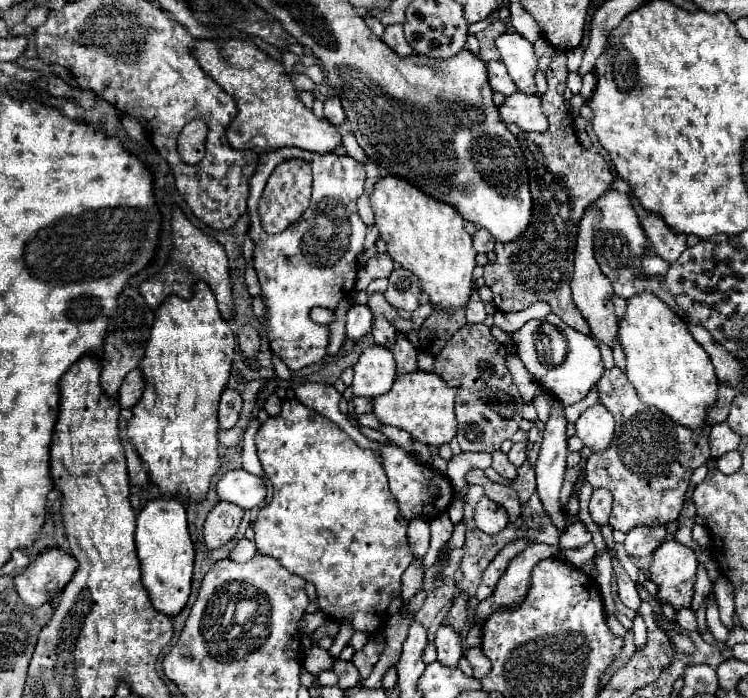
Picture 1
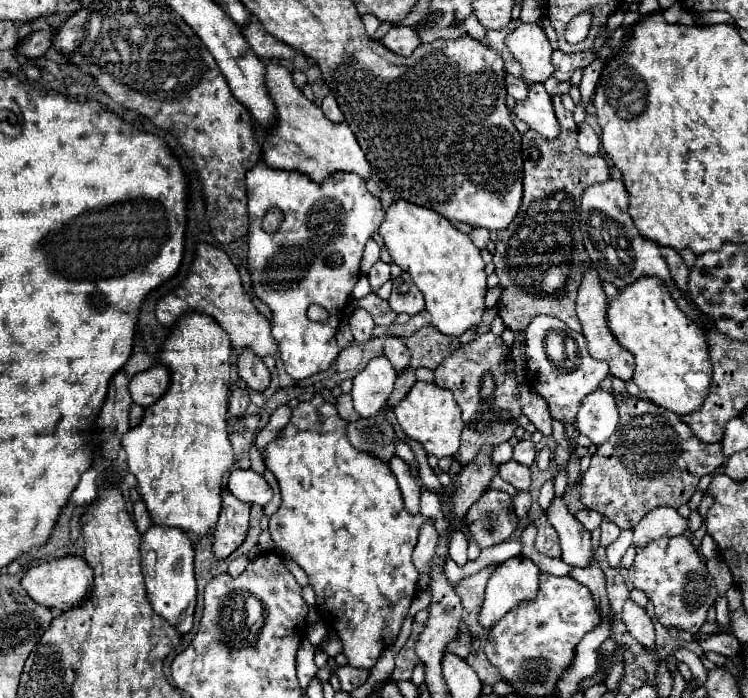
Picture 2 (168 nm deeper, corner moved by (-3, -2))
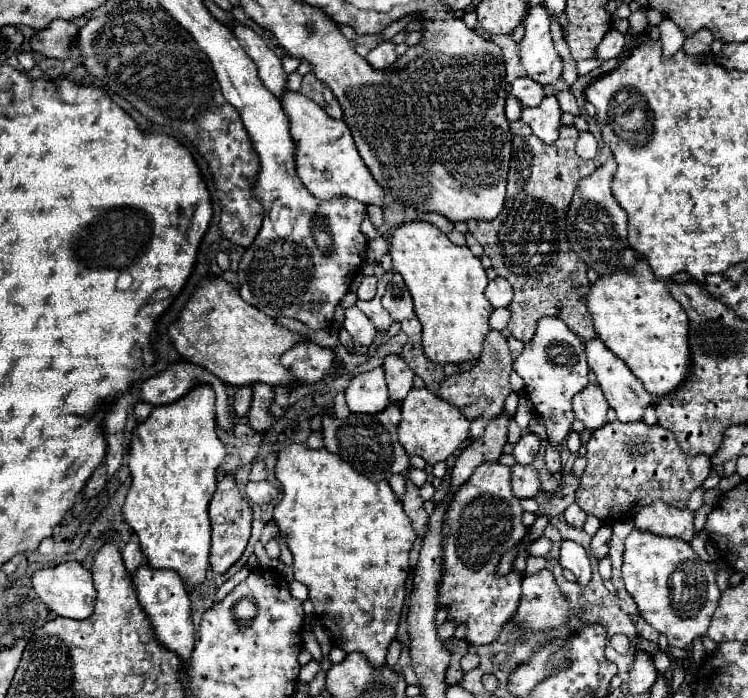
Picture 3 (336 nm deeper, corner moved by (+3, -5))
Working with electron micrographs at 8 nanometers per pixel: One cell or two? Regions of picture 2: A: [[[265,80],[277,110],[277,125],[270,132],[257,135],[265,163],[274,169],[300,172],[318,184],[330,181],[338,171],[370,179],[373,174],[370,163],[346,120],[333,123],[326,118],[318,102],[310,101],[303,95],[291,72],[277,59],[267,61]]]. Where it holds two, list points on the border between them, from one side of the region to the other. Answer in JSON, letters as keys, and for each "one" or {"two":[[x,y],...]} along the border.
{"A":"one"}

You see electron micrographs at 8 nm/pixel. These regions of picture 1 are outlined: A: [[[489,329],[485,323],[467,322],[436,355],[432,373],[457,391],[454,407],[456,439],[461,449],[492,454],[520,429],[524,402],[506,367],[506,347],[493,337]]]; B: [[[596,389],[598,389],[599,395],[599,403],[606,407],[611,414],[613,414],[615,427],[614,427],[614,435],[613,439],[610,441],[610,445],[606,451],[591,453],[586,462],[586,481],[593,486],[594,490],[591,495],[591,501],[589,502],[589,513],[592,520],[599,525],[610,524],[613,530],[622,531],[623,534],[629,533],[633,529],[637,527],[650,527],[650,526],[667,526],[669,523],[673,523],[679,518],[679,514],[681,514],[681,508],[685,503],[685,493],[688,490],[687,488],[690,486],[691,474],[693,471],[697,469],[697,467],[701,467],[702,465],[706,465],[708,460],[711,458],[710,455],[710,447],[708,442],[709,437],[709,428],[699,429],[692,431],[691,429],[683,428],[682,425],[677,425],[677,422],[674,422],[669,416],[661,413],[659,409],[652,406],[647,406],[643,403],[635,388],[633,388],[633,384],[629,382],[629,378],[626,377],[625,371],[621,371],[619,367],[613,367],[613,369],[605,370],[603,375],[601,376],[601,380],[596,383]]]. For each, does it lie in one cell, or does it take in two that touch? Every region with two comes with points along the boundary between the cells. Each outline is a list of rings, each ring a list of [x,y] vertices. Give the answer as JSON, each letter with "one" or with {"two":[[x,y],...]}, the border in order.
{"A":"one","B":{"two":[[594,488],[604,487],[611,495],[612,500],[608,523]]}}

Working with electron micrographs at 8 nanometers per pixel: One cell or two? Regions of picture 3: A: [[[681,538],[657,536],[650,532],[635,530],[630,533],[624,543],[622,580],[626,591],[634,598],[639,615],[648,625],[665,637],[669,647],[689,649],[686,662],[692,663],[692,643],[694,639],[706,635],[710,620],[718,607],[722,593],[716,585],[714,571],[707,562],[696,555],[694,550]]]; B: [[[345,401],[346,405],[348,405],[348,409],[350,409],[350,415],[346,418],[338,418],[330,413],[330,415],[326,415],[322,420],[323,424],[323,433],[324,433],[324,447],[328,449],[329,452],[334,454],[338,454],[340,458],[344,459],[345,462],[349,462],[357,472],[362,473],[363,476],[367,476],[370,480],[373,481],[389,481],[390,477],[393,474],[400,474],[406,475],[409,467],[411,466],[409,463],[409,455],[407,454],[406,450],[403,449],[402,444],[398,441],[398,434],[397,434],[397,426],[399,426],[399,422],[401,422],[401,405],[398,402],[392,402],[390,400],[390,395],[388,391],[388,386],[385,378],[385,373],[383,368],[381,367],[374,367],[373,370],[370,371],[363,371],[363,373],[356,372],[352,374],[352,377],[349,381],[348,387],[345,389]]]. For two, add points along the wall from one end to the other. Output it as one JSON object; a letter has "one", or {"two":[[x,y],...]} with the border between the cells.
{"A":"one","B":{"two":[[390,400],[381,410],[376,412],[370,414],[351,413]]}}

